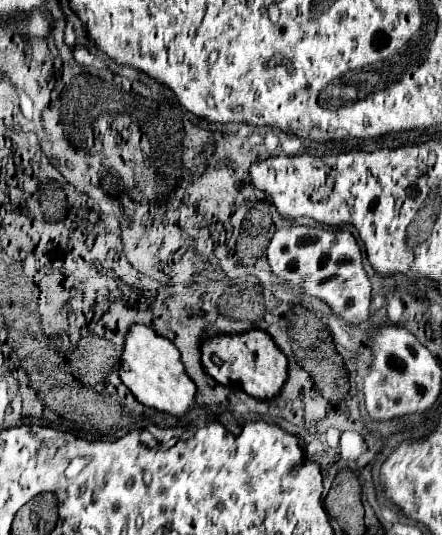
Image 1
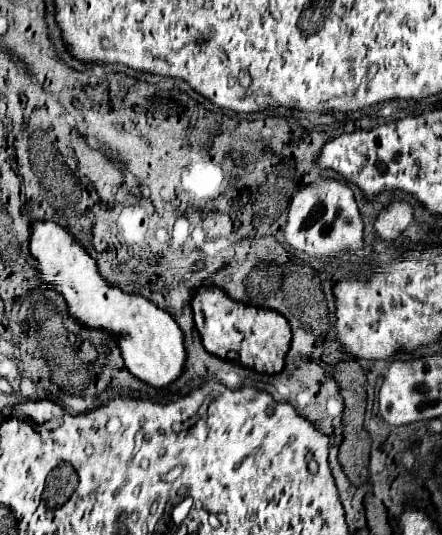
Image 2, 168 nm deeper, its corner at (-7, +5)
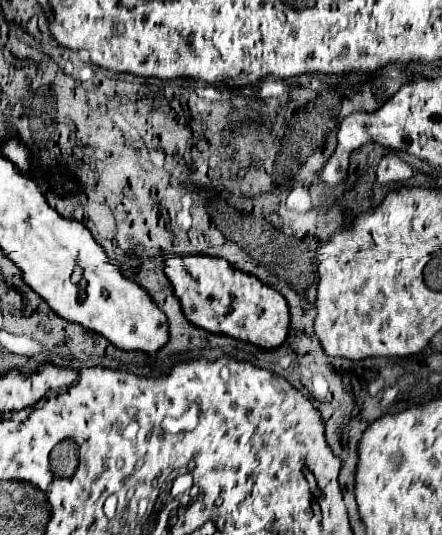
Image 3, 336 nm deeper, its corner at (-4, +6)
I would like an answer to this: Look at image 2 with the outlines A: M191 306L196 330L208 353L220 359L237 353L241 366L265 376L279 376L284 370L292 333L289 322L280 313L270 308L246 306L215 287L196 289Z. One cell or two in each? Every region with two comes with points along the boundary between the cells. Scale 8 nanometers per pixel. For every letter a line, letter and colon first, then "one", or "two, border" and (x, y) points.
A: one

